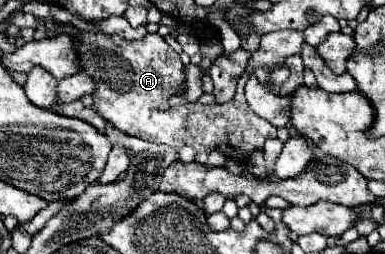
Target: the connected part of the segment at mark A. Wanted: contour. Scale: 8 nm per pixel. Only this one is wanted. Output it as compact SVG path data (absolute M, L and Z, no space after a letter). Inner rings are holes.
M66 22L58 24L56 34L68 34L74 42L74 52L80 60L80 68L92 76L96 90L92 92L96 112L104 116L114 128L138 136L144 140L170 144L174 148L192 146L196 152L200 150L220 150L224 156L234 160L246 160L252 150L262 148L268 136L276 136L276 128L268 124L268 120L260 120L244 98L244 84L246 78L254 72L256 66L264 66L272 70L274 66L284 64L282 60L290 54L300 54L304 44L304 34L298 30L282 30L264 34L260 48L252 54L248 68L238 82L236 96L226 104L200 104L188 102L188 106L172 108L168 100L172 96L182 96L186 92L186 76L184 64L180 56L166 44L160 34L146 34L142 40L126 40L120 34L106 36L104 32L86 32L78 30L76 26ZM276 60L276 62L274 62ZM236 148L236 150L234 150Z

